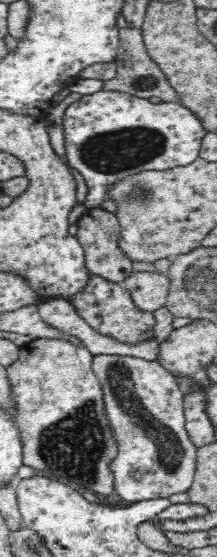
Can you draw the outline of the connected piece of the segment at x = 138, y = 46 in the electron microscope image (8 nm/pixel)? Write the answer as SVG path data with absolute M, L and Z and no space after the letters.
M128 26L121 28L119 50L114 62L116 63L116 75L104 81L100 90L130 94L150 101L176 102L173 87L163 71L150 59L141 29L129 28Z

